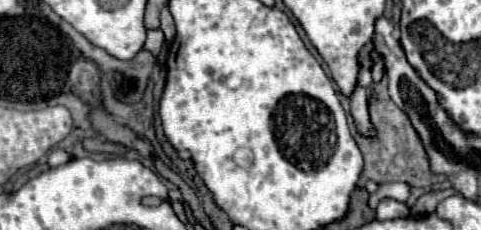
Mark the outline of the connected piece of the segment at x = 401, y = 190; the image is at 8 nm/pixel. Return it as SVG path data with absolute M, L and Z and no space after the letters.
M400 182L380 184L378 190L370 196L370 208L376 208L382 198L394 198L394 200L398 200L398 202L406 202L408 194L410 194L410 188L408 188L406 184L400 184Z

